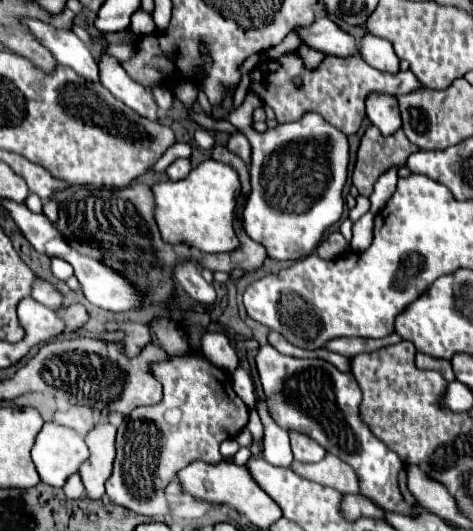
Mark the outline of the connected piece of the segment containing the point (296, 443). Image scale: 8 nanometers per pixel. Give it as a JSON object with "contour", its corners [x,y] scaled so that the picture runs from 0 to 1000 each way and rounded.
{"contour":[[[611,810],[615,817],[615,836],[619,836],[619,859],[632,870],[674,870],[679,863],[687,863],[687,844],[674,840],[662,825],[653,825],[649,817]]]}

